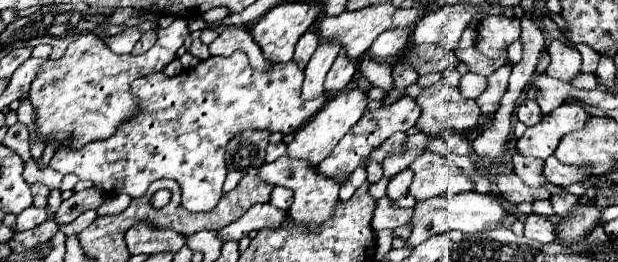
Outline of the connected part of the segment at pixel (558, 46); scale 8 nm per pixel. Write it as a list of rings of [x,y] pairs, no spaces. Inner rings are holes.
[[[553,40],[547,52],[551,54],[551,64],[547,66],[545,74],[563,82],[571,82],[575,76],[581,74],[581,54],[575,48]]]

